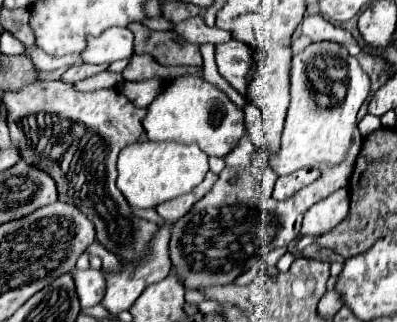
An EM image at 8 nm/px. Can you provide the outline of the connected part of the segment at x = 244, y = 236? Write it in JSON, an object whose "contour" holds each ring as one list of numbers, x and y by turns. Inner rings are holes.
{"contour":[[313,42,301,54,293,56,289,90,291,104,279,150,267,152,265,148,257,148,247,168,227,166,219,174,213,190,209,190,209,194,205,194,183,218,173,224,169,240,173,274,185,284,187,290,231,284,239,274,251,268,253,256,261,258,263,254,293,242,299,234,303,214,331,192,349,184,353,160,361,144,357,112,367,100,369,76,361,70,355,56,351,56,341,44],[265,164,269,164,277,176,291,174,307,166,317,168,321,176,287,200,263,198,261,176]]}

